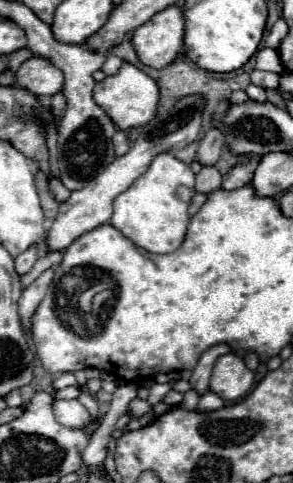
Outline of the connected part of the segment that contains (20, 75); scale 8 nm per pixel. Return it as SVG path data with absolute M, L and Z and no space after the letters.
M27 59L17 69L17 85L33 95L55 95L63 87L63 73L47 59Z

